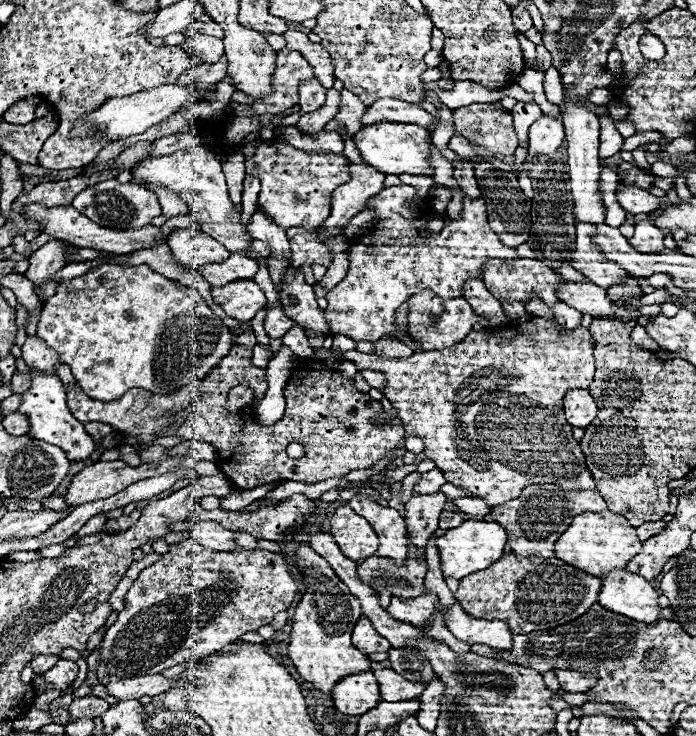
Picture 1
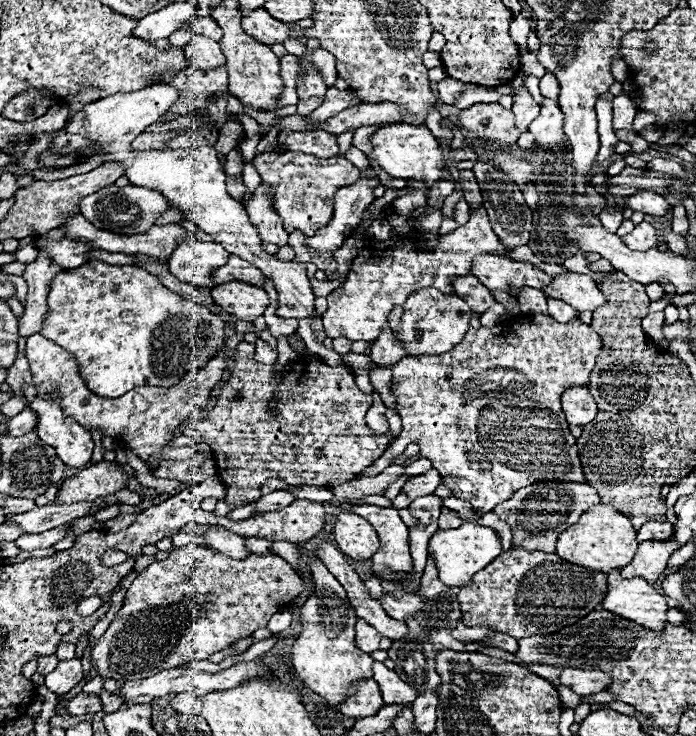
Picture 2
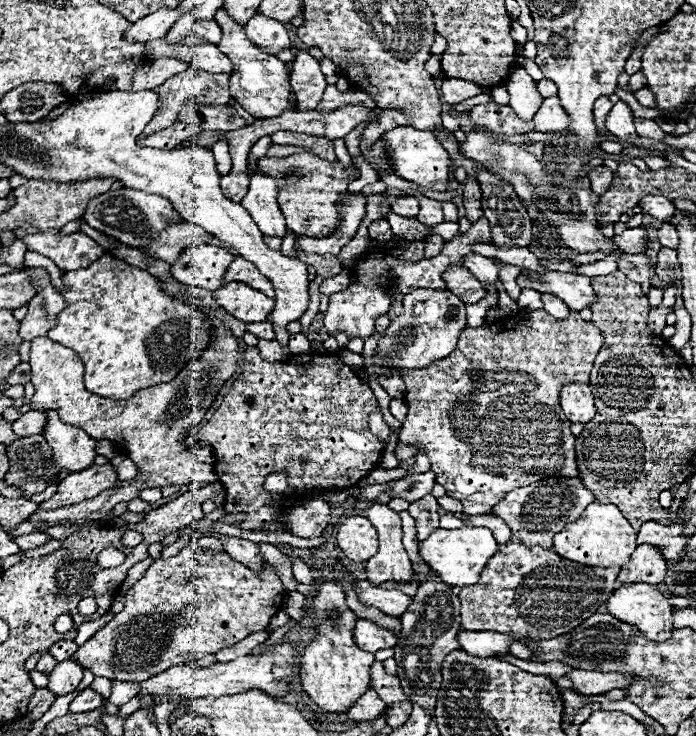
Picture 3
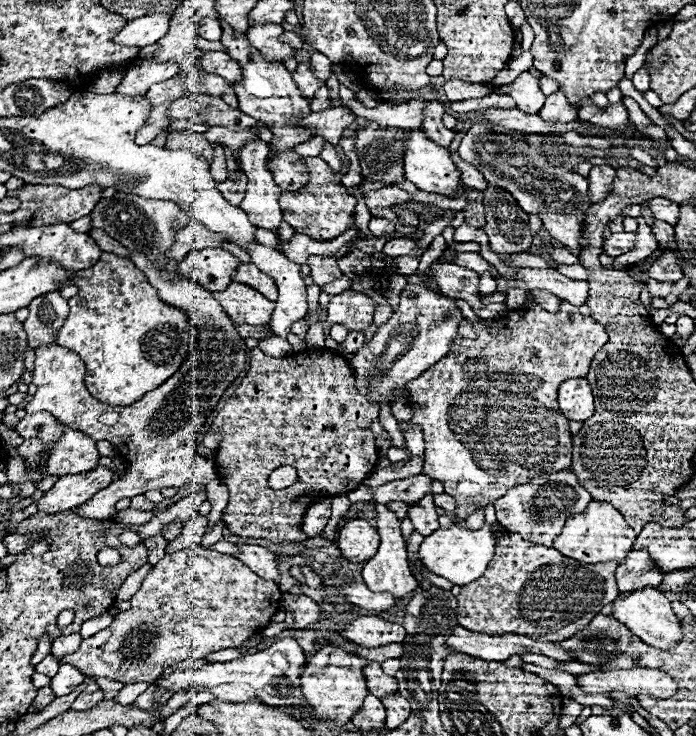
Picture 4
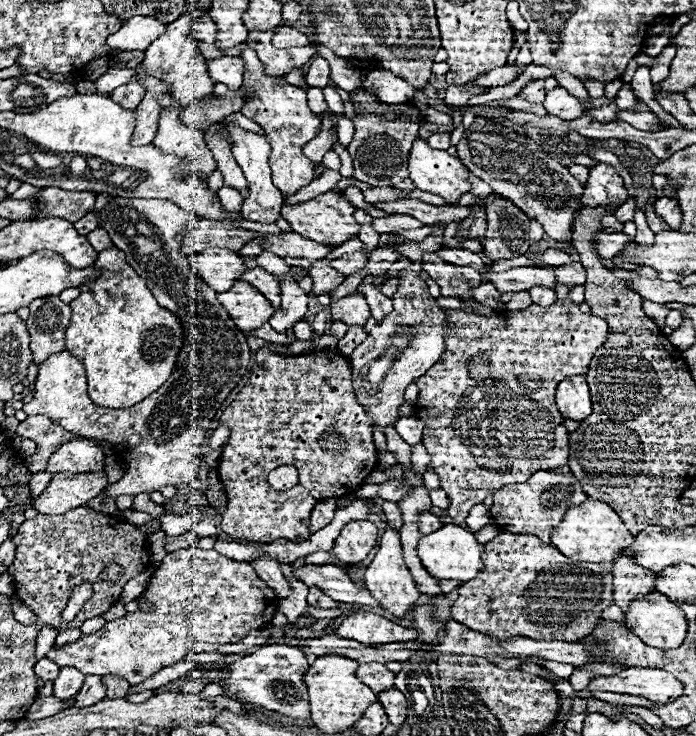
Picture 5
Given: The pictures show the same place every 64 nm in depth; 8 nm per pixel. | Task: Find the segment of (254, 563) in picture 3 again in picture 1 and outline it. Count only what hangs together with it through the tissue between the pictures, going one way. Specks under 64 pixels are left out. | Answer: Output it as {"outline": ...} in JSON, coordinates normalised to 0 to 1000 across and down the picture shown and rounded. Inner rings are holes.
{"outline":[[[279,704],[273,709],[270,723],[273,723],[276,731],[287,734],[302,747],[333,747],[333,745],[339,745],[339,739],[333,734],[333,723],[325,720],[316,709]]]}

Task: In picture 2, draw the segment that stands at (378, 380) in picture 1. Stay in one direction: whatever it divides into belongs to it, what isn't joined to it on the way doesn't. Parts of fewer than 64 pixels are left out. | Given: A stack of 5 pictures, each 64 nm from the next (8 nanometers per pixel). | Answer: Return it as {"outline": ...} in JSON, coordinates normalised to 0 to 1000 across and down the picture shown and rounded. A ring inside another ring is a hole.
{"outline":[[[540,500],[540,503],[532,503],[532,519],[534,519],[537,530],[546,533],[546,538],[549,538],[549,543],[552,543],[552,549],[555,549],[557,554],[569,554],[566,538],[563,538],[560,530],[557,530],[560,516],[563,516],[560,500]]]}

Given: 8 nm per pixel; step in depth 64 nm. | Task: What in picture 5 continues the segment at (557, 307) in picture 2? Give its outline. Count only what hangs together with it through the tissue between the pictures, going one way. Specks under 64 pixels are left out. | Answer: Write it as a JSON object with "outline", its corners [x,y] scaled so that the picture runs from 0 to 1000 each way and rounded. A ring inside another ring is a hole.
{"outline":[[[767,389],[764,394],[759,394],[764,402],[764,410],[776,413],[776,416],[793,416],[799,410],[799,399],[796,394],[787,394],[782,389]]]}

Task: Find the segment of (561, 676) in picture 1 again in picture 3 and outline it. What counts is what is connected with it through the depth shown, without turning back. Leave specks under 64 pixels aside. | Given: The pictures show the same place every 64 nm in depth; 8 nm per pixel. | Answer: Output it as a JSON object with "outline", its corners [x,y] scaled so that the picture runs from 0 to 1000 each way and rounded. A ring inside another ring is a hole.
{"outline":[[[819,910],[813,918],[822,924],[825,935],[839,946],[868,943],[882,935],[902,932],[902,921],[885,913],[859,913],[859,910]]]}

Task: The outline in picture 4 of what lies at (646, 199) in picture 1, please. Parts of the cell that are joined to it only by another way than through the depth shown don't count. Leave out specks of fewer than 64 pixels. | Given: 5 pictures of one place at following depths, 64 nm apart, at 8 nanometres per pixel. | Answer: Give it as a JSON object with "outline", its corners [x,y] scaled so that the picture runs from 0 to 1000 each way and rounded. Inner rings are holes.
{"outline":[[[934,269],[928,277],[931,277],[931,285],[937,288],[937,293],[943,299],[951,299],[951,302],[960,302],[960,304],[971,307],[971,302],[974,302],[974,285],[977,285],[974,277],[963,274],[957,269]]]}

